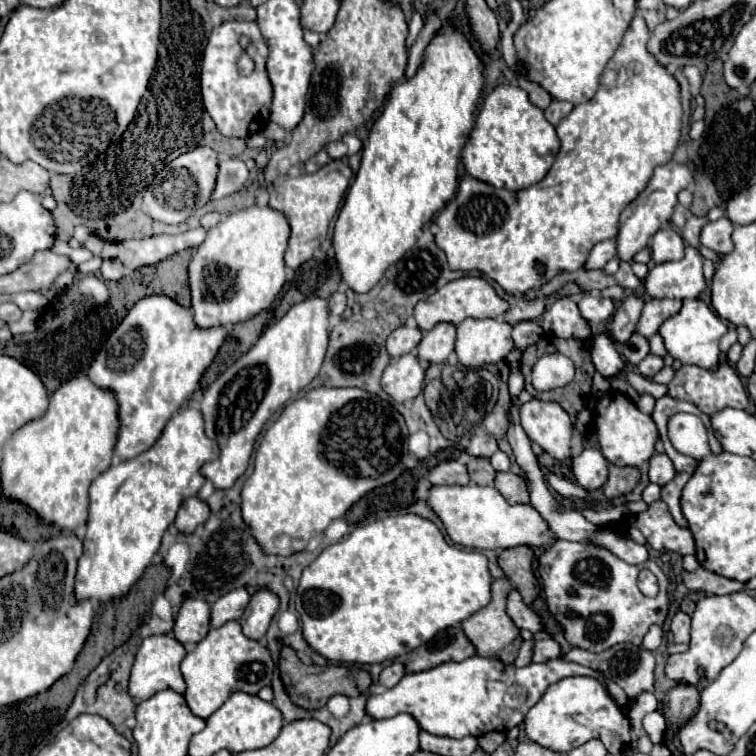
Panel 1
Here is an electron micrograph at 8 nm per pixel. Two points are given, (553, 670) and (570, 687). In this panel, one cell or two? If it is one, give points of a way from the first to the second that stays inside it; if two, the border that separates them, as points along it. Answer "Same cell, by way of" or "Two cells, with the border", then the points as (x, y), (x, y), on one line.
Two cells, with the border (525, 719), (528, 711), (538, 703), (539, 698), (542, 698), (546, 689), (552, 683), (561, 681), (566, 677), (593, 677), (607, 688)

